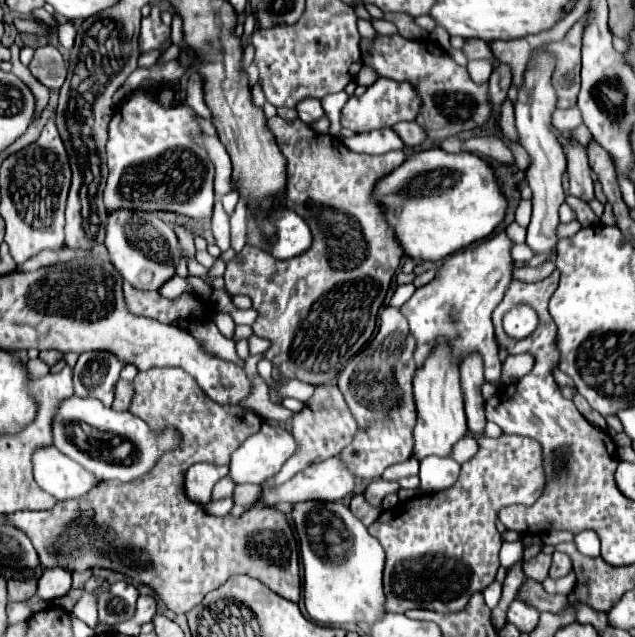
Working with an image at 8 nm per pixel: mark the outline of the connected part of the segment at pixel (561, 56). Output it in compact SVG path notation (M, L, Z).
M581 16L563 40L545 44L545 52L553 52L557 70L553 70L553 88L557 92L557 108L571 108L577 104L579 70L581 70L581 36L585 32L585 16Z

